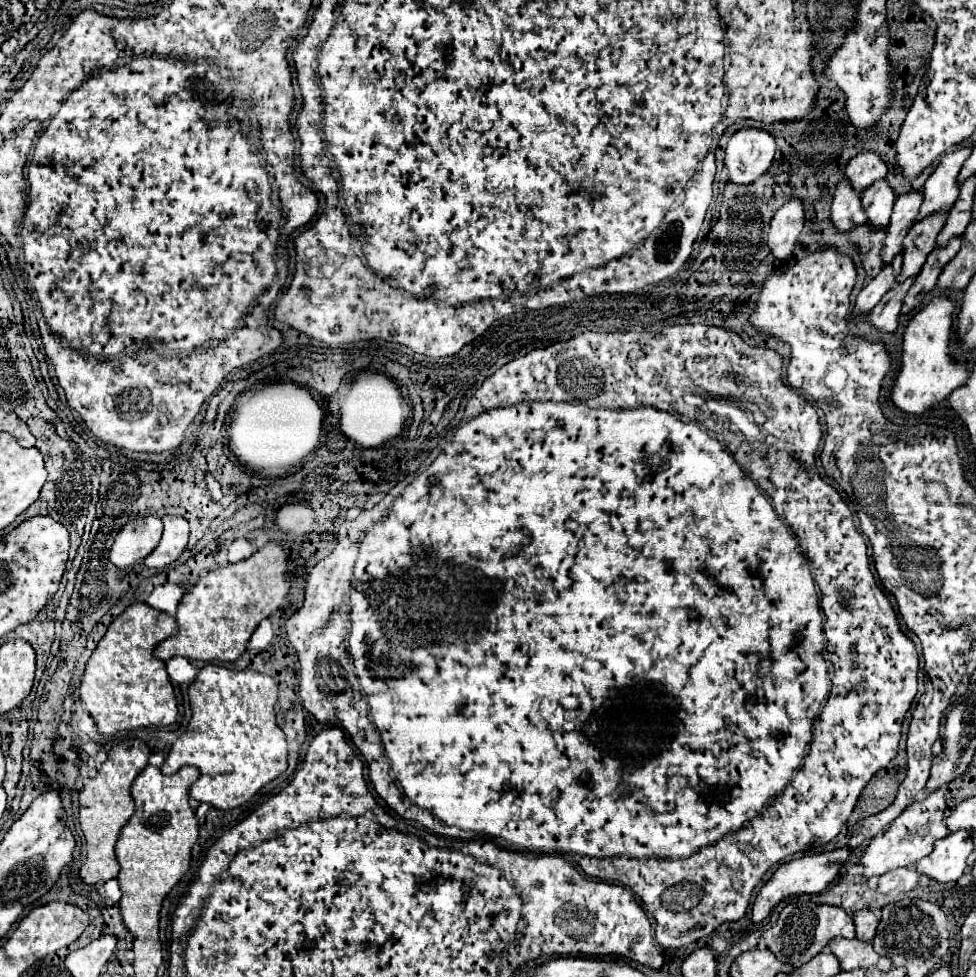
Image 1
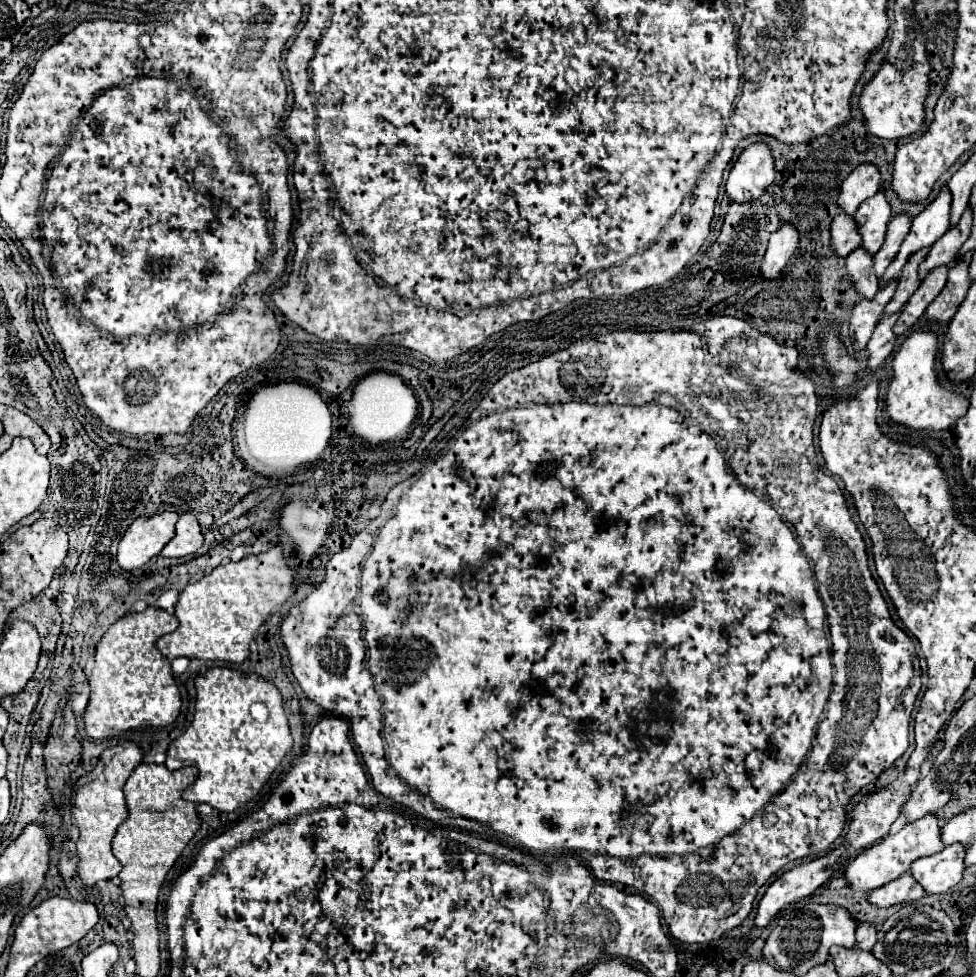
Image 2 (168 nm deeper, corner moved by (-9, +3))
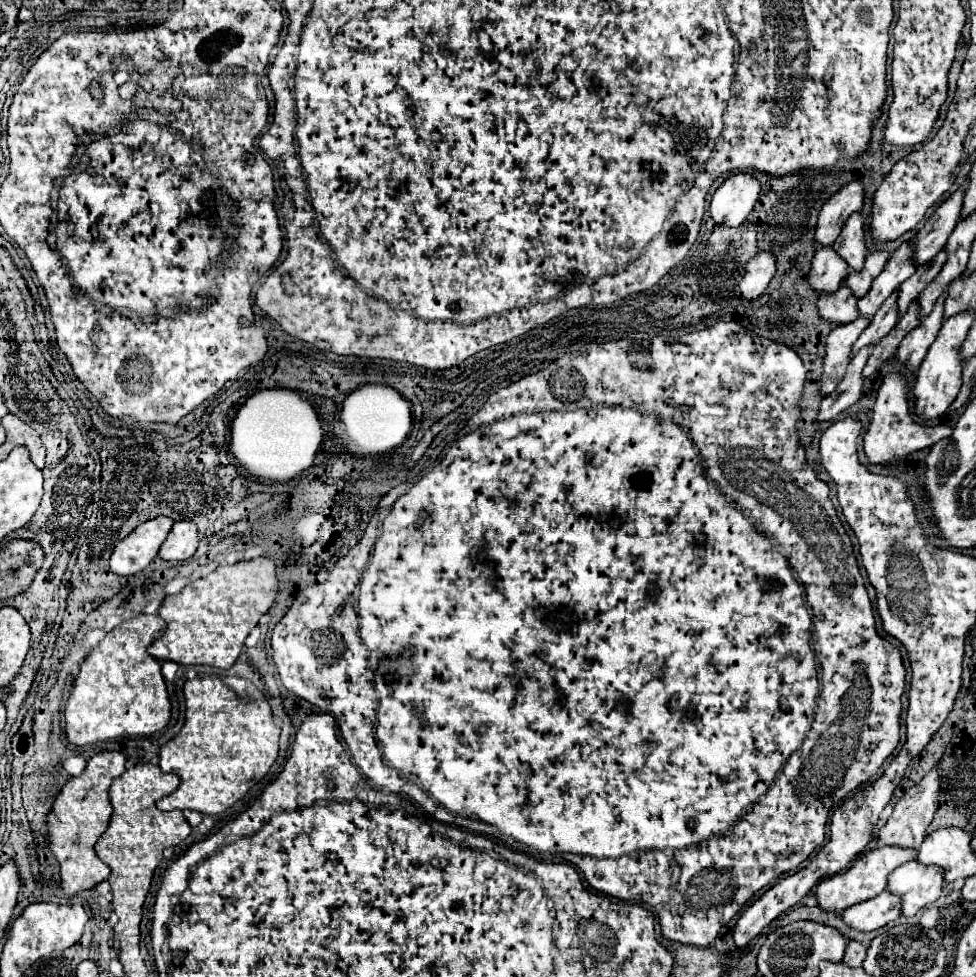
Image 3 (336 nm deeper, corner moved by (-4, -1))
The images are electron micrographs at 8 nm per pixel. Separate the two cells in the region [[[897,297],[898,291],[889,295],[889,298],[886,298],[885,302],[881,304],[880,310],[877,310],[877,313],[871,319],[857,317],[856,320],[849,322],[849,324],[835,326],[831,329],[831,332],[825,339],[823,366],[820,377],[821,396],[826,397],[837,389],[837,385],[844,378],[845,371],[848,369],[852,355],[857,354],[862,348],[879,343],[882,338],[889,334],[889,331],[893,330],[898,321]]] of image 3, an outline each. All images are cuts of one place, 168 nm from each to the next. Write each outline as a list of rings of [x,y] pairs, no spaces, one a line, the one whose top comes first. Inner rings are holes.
[[[898,291],[893,292],[881,304],[880,310],[877,310],[877,313],[870,319],[869,326],[863,330],[863,333],[853,344],[852,355],[857,354],[862,348],[879,343],[889,334],[889,331],[893,330],[898,321],[897,297]]]
[[[857,317],[853,322],[849,324],[843,324],[842,326],[835,326],[829,332],[825,339],[823,366],[820,377],[820,393],[821,396],[826,397],[828,394],[832,394],[837,385],[844,378],[845,371],[848,369],[849,361],[852,357],[852,346],[855,344],[857,338],[863,333],[863,330],[869,326],[870,318]]]

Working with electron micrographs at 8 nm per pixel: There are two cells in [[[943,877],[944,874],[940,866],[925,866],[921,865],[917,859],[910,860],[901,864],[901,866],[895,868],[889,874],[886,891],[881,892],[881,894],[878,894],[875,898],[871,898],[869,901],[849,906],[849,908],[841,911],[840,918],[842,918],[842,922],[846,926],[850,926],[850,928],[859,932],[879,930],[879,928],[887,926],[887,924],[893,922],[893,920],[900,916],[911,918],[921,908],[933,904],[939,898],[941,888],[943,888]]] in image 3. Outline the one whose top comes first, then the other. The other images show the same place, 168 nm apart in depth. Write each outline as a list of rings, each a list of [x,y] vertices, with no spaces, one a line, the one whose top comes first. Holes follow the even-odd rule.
[[[910,860],[901,864],[898,868],[895,868],[891,874],[889,874],[886,891],[890,894],[896,894],[900,898],[900,916],[905,918],[911,918],[915,916],[921,908],[933,904],[939,894],[941,894],[941,888],[943,888],[942,868],[940,866],[925,866],[921,865],[916,860]]]
[[[888,891],[869,901],[860,902],[841,911],[846,926],[859,932],[873,932],[900,917],[900,898]]]

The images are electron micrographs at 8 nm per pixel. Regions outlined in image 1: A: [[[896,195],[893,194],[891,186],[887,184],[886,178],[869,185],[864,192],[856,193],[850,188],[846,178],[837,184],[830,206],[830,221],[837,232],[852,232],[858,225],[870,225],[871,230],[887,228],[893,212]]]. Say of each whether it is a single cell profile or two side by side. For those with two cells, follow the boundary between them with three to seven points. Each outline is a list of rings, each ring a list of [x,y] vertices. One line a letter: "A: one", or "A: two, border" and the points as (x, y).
A: two, border (860, 193), (860, 204), (865, 214), (866, 223)

